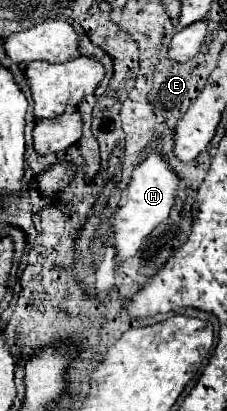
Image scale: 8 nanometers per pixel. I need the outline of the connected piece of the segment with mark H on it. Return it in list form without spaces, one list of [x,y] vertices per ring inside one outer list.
[[[148,152],[148,156],[142,160],[142,164],[134,170],[132,180],[128,184],[128,204],[118,208],[112,216],[110,230],[114,232],[110,238],[104,240],[104,244],[114,244],[116,254],[126,260],[134,256],[146,236],[152,234],[152,230],[166,222],[170,218],[170,212],[176,204],[176,194],[180,186],[180,174],[170,166],[170,162],[160,152]]]

